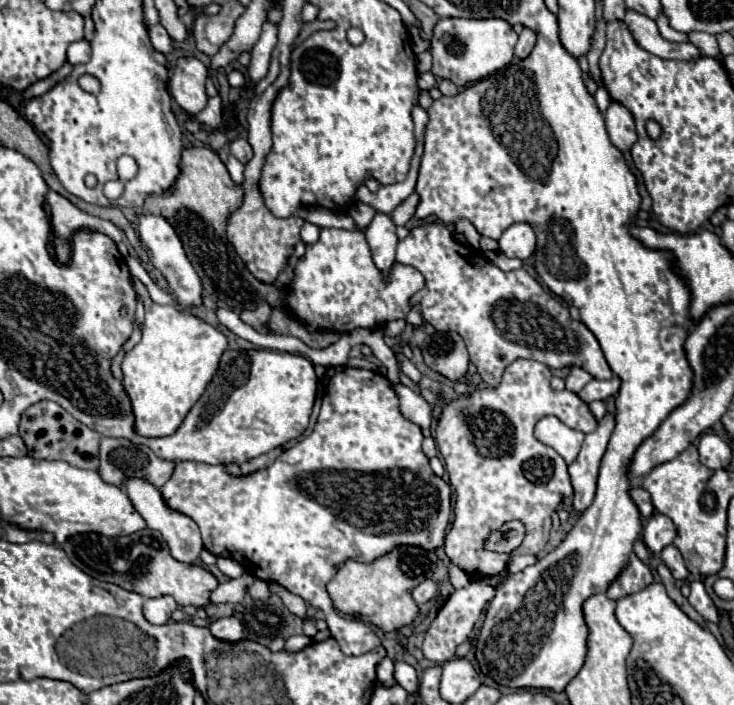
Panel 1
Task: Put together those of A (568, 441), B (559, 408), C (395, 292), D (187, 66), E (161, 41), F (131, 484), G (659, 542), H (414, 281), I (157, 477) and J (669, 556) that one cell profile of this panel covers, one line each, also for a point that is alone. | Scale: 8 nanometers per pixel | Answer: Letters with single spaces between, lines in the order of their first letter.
A
B
C H
D
E
F
G
I
J

